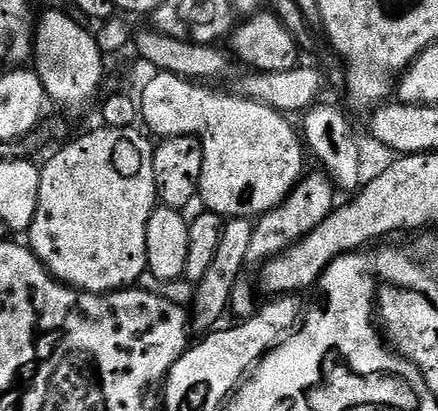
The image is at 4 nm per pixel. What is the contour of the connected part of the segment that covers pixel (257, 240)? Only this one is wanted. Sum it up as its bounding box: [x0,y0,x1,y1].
[248,170,338,266]

